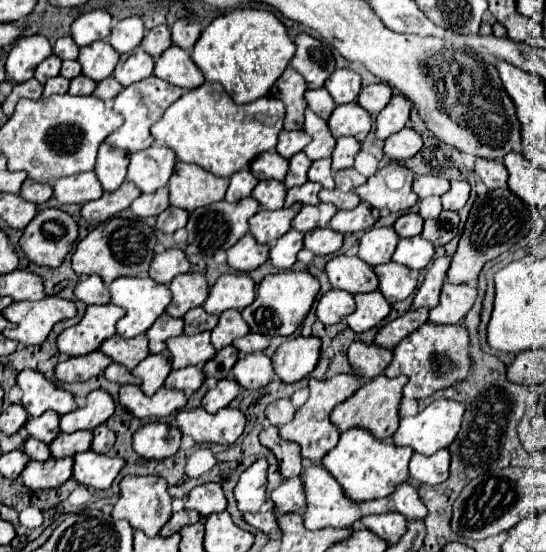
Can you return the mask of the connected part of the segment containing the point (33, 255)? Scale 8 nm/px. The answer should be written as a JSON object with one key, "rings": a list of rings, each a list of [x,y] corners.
{"rings":[[[58,208],[38,212],[32,222],[24,228],[20,246],[24,254],[38,266],[56,268],[64,256],[72,250],[78,238],[76,220]]]}

